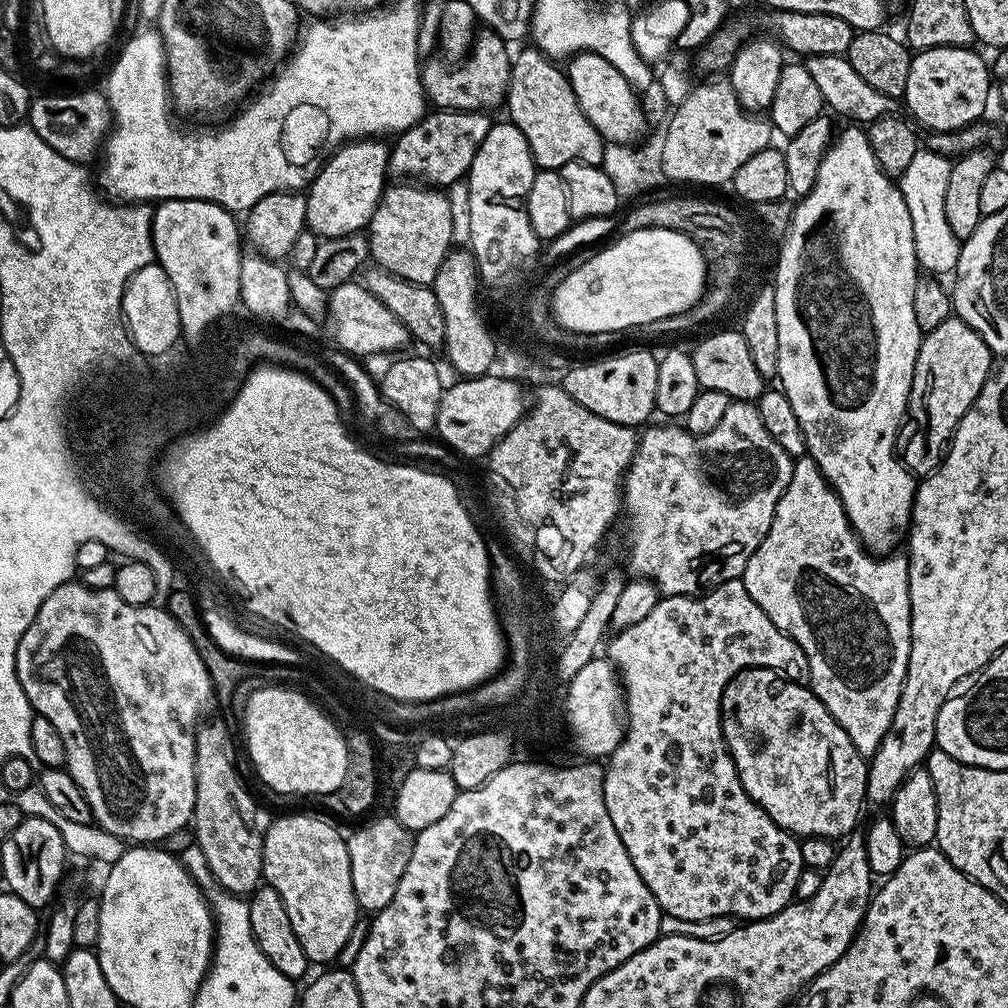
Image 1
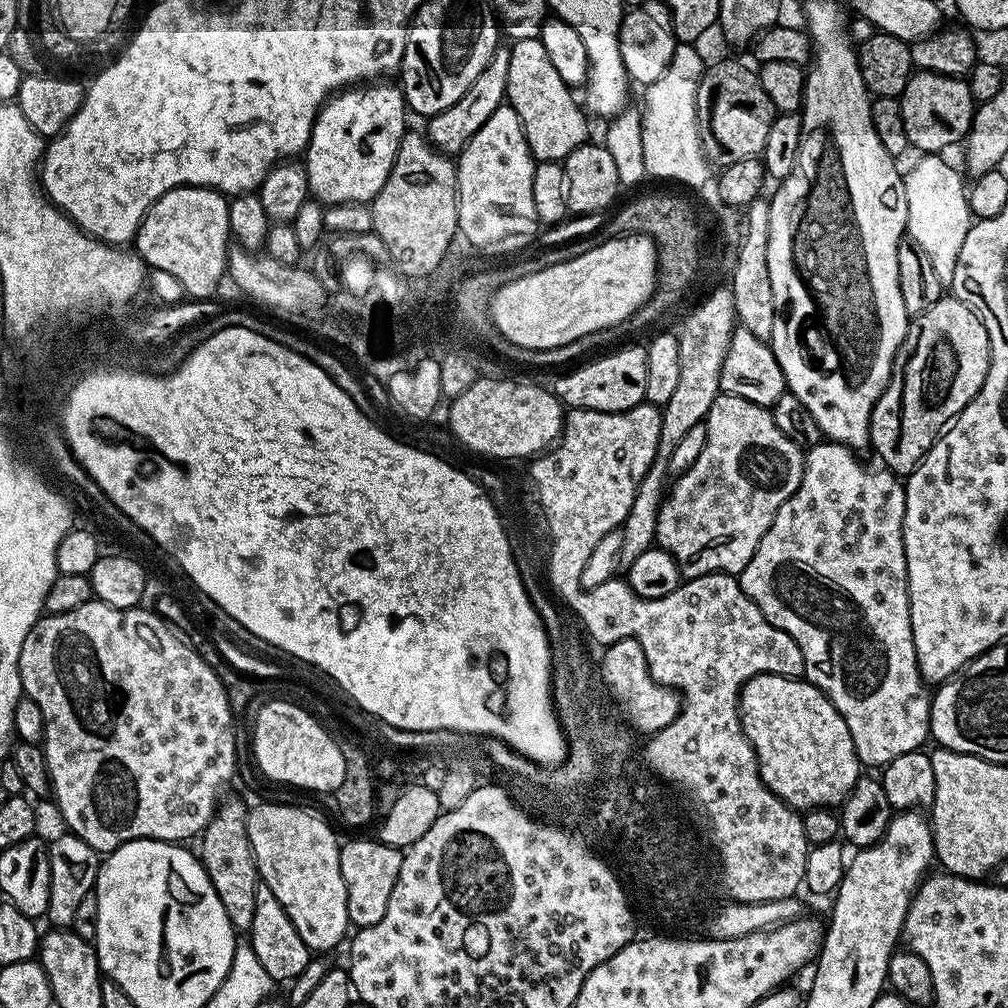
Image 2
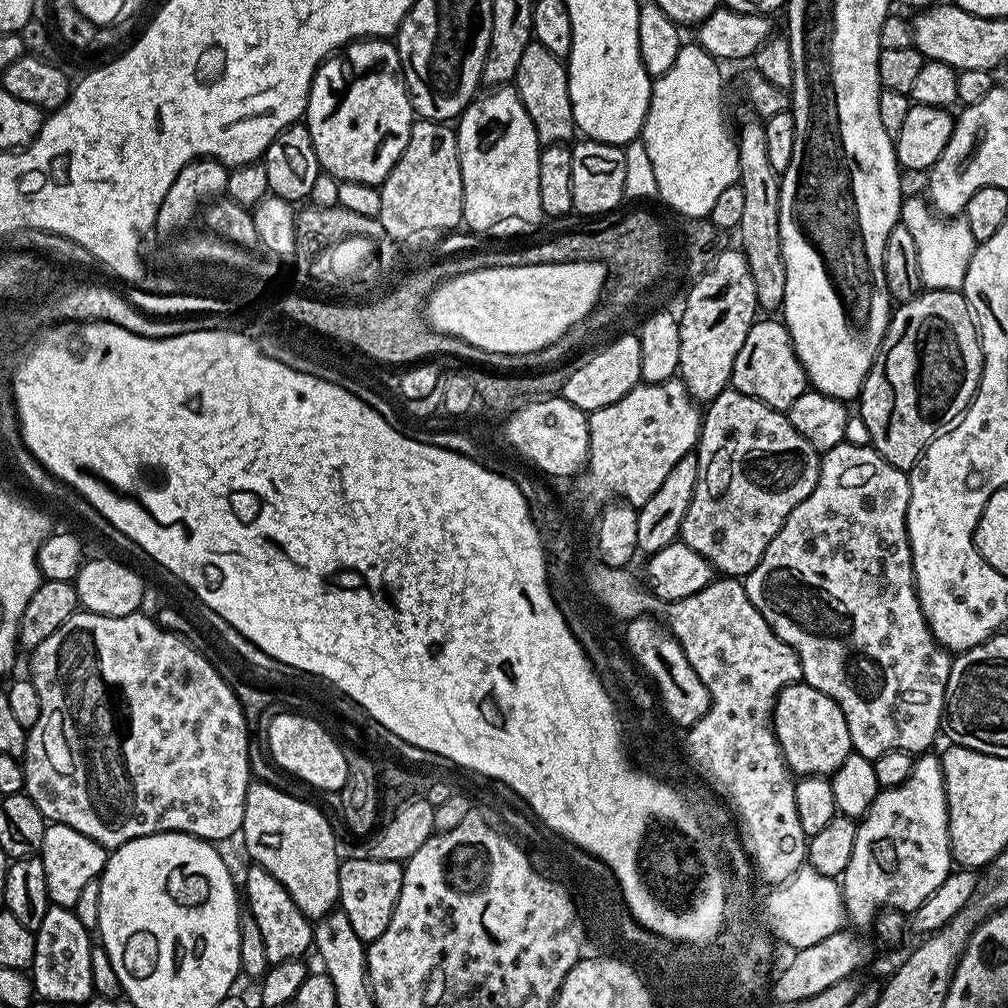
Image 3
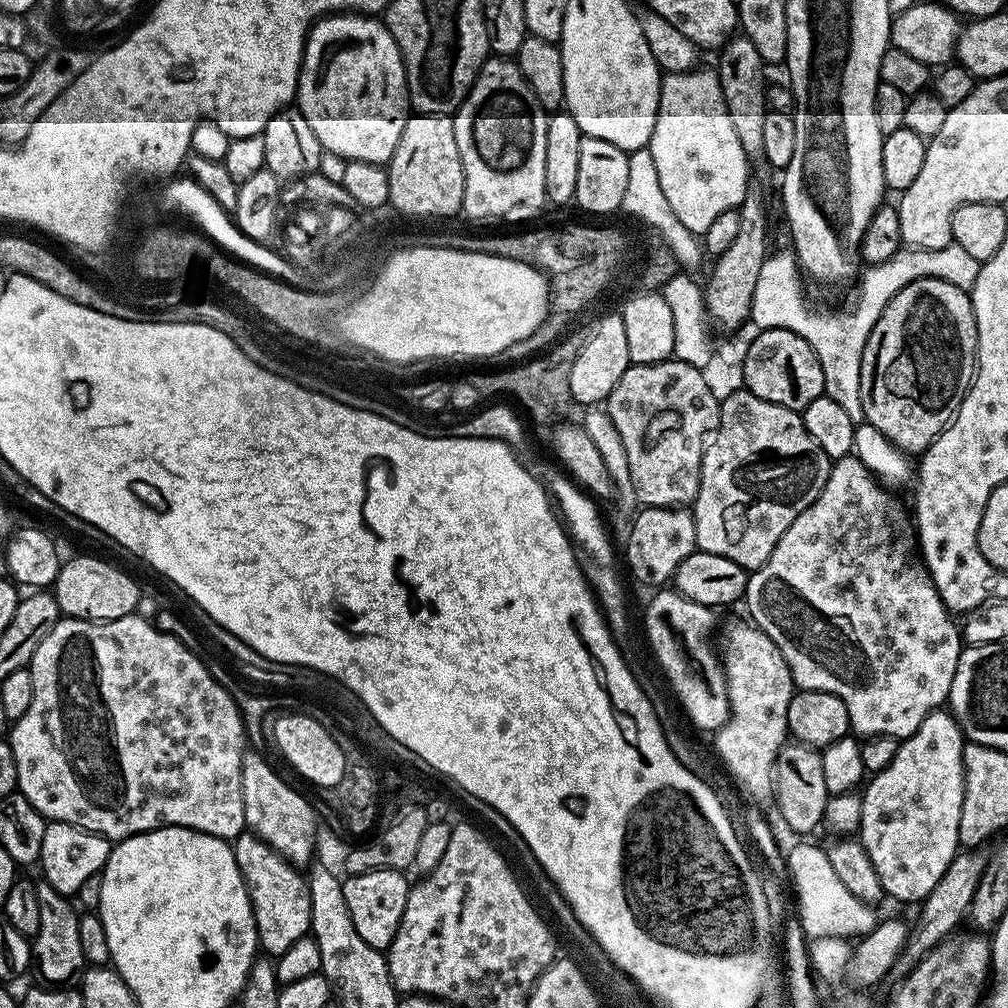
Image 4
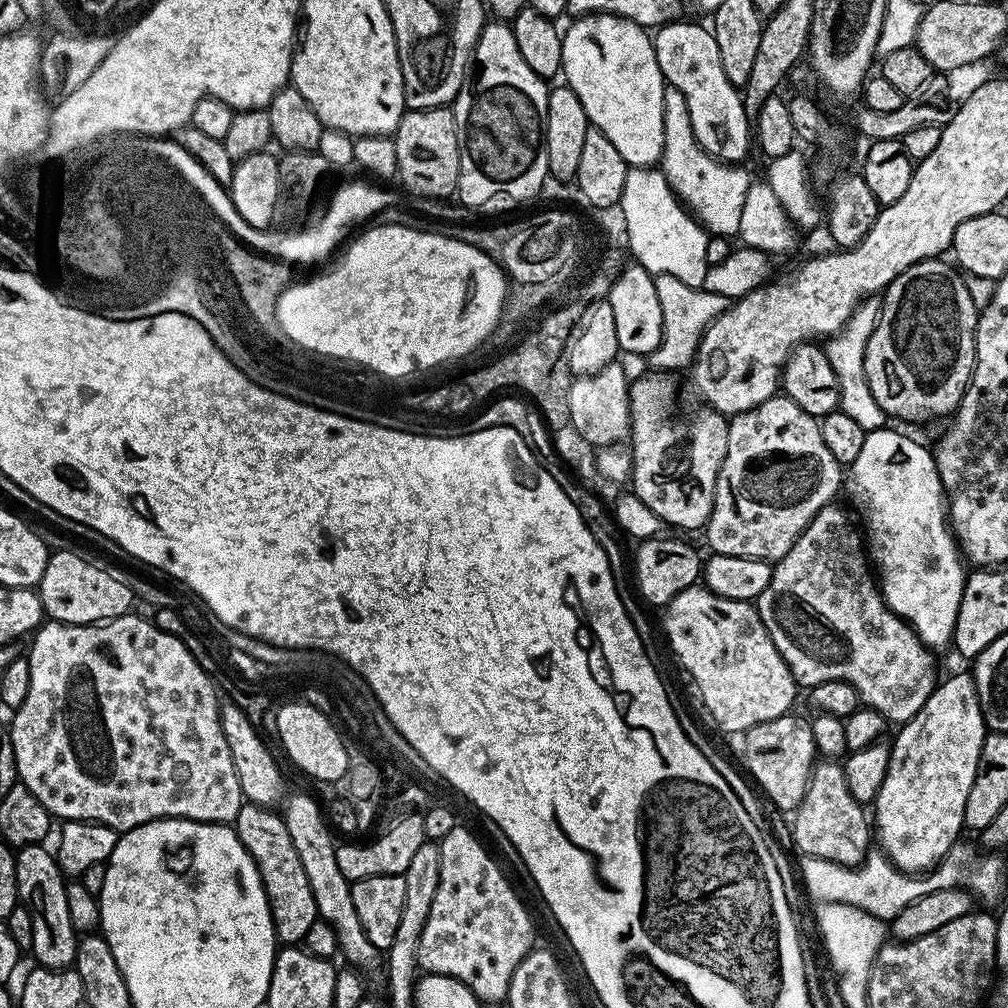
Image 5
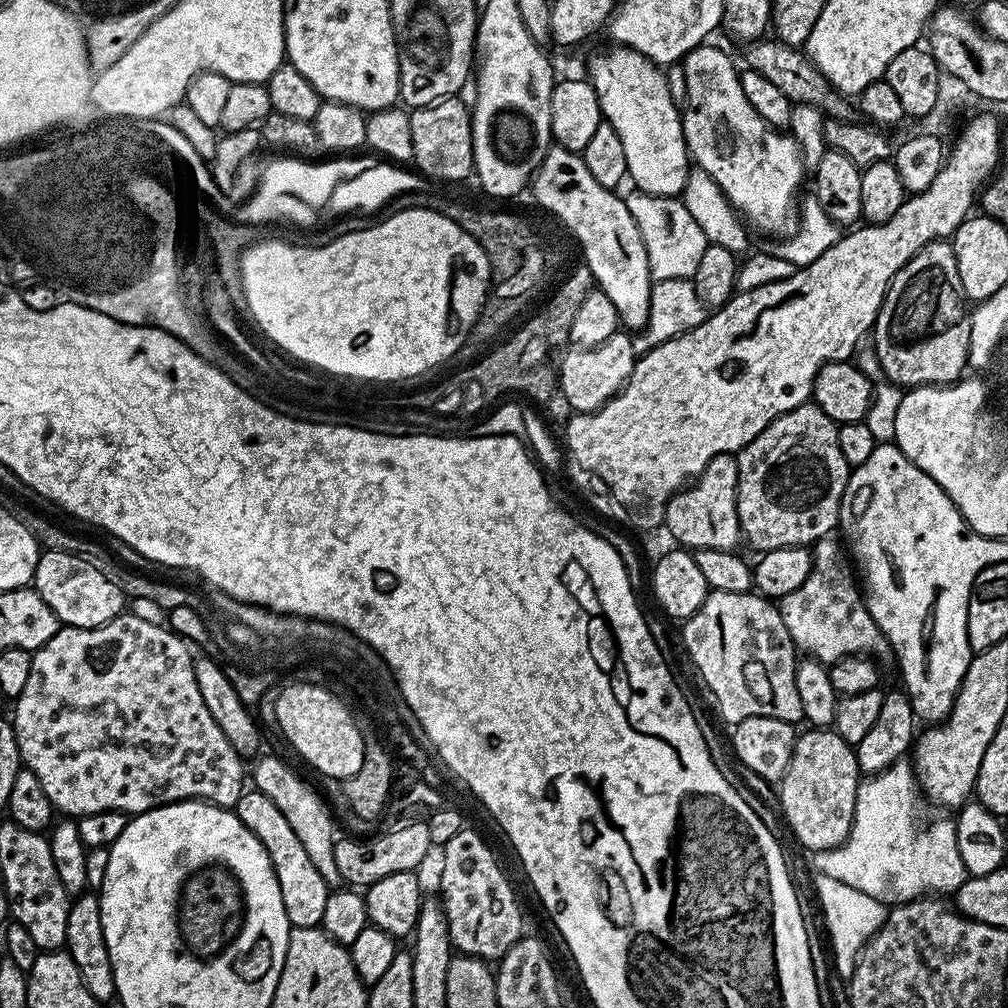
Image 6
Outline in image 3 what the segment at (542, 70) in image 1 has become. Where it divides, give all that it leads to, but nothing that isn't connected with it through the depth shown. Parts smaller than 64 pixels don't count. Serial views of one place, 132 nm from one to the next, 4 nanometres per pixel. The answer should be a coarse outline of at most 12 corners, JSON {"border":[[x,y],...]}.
{"border":[[528,44],[514,87],[541,145],[577,135],[568,69]]}

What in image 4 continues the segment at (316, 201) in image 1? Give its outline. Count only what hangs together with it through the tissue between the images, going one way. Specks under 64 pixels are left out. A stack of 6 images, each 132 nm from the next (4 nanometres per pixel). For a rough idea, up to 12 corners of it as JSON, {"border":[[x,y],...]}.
{"border":[[380,18],[309,29],[296,99],[321,149],[381,166],[410,115]]}

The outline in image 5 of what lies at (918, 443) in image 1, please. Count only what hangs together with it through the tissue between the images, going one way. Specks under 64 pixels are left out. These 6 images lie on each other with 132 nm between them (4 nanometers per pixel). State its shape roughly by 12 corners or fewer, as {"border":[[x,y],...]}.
{"border":[[944,258],[882,293],[865,378],[892,420],[951,417],[978,310]]}

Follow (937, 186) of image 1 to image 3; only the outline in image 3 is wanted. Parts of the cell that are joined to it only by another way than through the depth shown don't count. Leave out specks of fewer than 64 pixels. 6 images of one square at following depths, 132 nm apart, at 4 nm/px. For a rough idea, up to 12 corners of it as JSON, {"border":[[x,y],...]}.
{"border":[[923,195],[900,205],[925,289],[963,289],[978,241]]}

